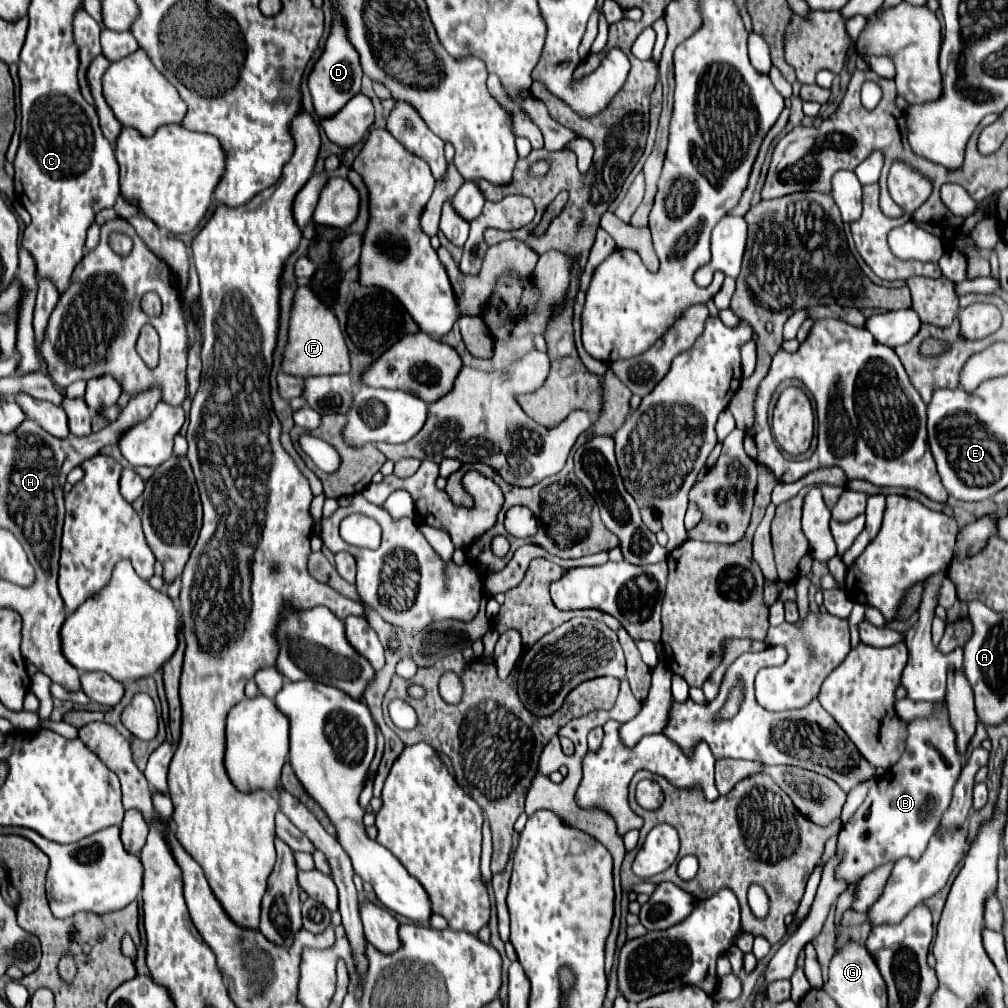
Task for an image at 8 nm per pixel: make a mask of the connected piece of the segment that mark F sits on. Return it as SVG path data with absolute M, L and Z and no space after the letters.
M306 286L296 288L290 312L288 344L284 348L284 358L282 358L282 370L296 378L306 378L324 374L348 374L350 372L348 368L350 368L348 348L334 312L330 312L310 288Z

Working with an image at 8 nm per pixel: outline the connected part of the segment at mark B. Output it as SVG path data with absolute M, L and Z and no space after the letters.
M938 702L930 718L910 720L906 750L900 760L872 784L868 798L840 832L838 854L842 854L842 864L838 864L838 878L854 882L890 860L922 856L940 824L942 812L952 800L952 788L962 764L964 756L956 748L956 734L948 720L946 702Z

